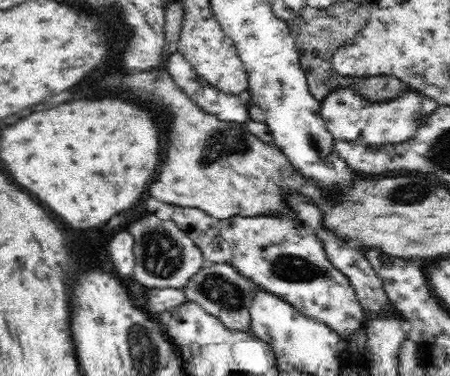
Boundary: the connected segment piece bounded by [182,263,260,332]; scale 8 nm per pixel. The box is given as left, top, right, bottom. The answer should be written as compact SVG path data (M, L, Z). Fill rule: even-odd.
M214 263L204 266L187 286L182 286L186 300L199 304L208 314L220 319L224 326L240 332L250 330L250 307L259 287L248 278L241 276L229 263Z

